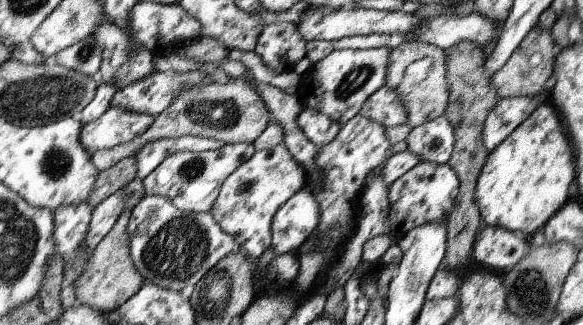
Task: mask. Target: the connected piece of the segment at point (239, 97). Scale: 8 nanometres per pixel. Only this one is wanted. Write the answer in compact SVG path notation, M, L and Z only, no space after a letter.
M235 78L226 84L203 82L187 86L177 94L171 105L168 105L151 124L151 127L124 144L103 150L92 155L92 164L103 171L113 167L119 160L135 155L146 143L161 138L180 138L181 136L199 136L221 140L225 144L247 142L252 144L268 126L269 110L256 89L244 78Z

